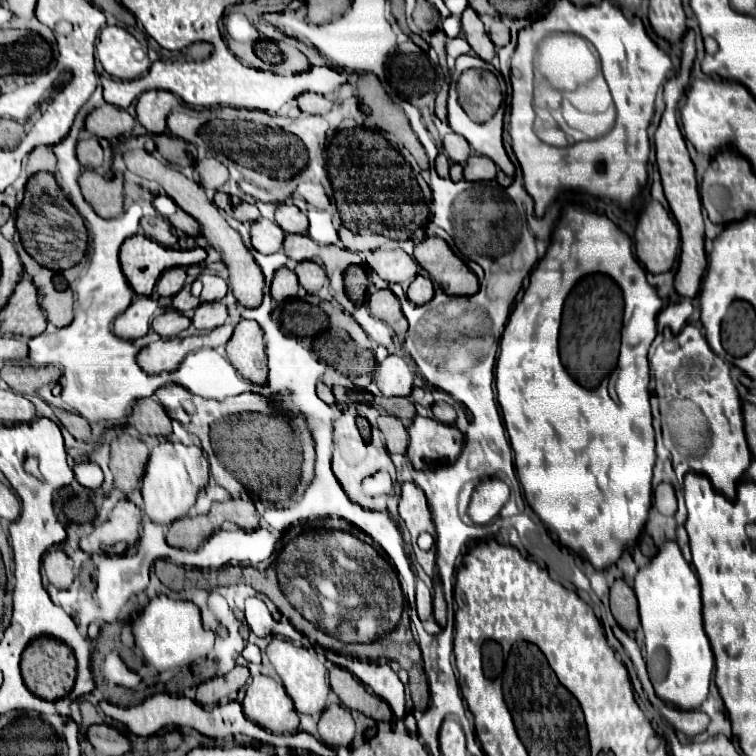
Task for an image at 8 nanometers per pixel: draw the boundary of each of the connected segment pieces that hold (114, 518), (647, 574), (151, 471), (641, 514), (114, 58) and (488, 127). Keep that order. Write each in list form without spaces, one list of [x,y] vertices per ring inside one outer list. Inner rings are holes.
[[[122,499],[110,511],[108,523],[96,526],[96,530],[97,534],[85,536],[79,542],[80,548],[90,555],[118,542],[134,545],[140,537],[140,509],[132,501]]]
[[[664,541],[658,553],[642,569],[638,569],[634,579],[634,593],[638,597],[640,624],[646,635],[646,663],[654,691],[660,693],[662,699],[668,699],[668,703],[680,703],[680,707],[700,707],[708,695],[708,685],[714,671],[714,653],[704,633],[698,577],[686,563],[676,541]]]
[[[160,443],[156,449],[158,463],[154,467],[146,467],[146,473],[142,477],[142,499],[144,499],[144,511],[146,515],[160,525],[170,525],[172,521],[188,515],[192,505],[196,503],[198,487],[192,481],[192,473],[198,473],[194,451],[182,443]]]
[[[570,205],[562,211],[562,217],[556,223],[556,229],[552,233],[550,245],[546,249],[544,255],[546,261],[538,261],[536,269],[530,273],[530,283],[522,295],[522,299],[516,303],[514,311],[510,313],[508,325],[504,329],[502,341],[500,341],[500,353],[498,353],[498,361],[496,361],[496,391],[498,391],[498,403],[502,407],[502,417],[506,423],[506,431],[510,435],[510,443],[514,449],[514,463],[516,463],[516,473],[520,479],[520,485],[524,489],[524,497],[530,503],[530,507],[534,509],[534,513],[544,521],[544,525],[554,531],[560,537],[560,543],[564,543],[566,547],[574,549],[574,551],[582,551],[582,555],[596,567],[596,569],[604,569],[608,565],[614,565],[618,561],[618,557],[622,555],[622,549],[626,545],[632,545],[644,523],[648,517],[648,509],[652,505],[652,467],[654,467],[654,429],[652,429],[652,413],[650,413],[650,391],[648,391],[648,381],[650,381],[650,369],[648,369],[648,349],[650,343],[656,337],[656,317],[658,313],[664,309],[664,299],[660,297],[658,289],[652,287],[646,281],[646,269],[638,263],[638,259],[634,257],[632,251],[632,241],[630,237],[616,225],[612,223],[604,213],[594,213],[590,209],[584,207],[576,207]],[[588,271],[604,271],[606,275],[612,275],[612,279],[616,279],[616,283],[620,283],[620,287],[624,287],[624,359],[620,359],[620,367],[618,367],[618,403],[612,401],[612,397],[608,395],[608,385],[598,385],[594,389],[586,389],[582,385],[576,385],[576,381],[572,379],[572,375],[568,375],[568,371],[564,371],[564,365],[561,363],[560,353],[558,350],[559,331],[561,326],[561,318],[564,302],[568,296],[568,287],[572,287],[572,283],[576,283],[576,279],[580,279],[580,275],[588,275]]]
[[[108,25],[100,31],[96,57],[110,77],[124,81],[142,77],[150,67],[150,61],[140,43],[118,25]]]
[[[450,93],[448,123],[452,131],[462,135],[476,153],[490,157],[508,177],[514,177],[516,167],[502,147],[502,113],[500,111],[486,123],[474,123],[466,115],[466,111],[458,105],[456,93]]]

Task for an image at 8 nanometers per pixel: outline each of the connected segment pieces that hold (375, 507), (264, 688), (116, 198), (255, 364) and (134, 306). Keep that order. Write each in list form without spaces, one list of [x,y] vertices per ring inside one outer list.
[[[346,407],[346,409],[342,409],[340,417],[334,421],[334,457],[332,457],[332,471],[336,473],[336,479],[342,483],[344,491],[348,493],[348,497],[352,501],[356,501],[362,507],[368,507],[372,511],[384,511],[387,507],[386,495],[373,496],[365,493],[362,489],[362,481],[382,471],[390,475],[393,483],[394,465],[392,465],[389,452],[384,447],[382,433],[380,433],[378,427],[372,427],[372,439],[370,439],[370,443],[366,443],[360,437],[358,429],[356,429],[356,423],[354,423],[354,417],[356,415],[358,415],[356,407]]]
[[[254,675],[242,701],[244,715],[272,733],[298,731],[300,715],[284,685],[266,675]]]
[[[82,171],[80,189],[84,191],[84,199],[100,217],[110,219],[122,211],[122,187],[106,181],[96,171]]]
[[[242,319],[226,345],[228,361],[252,383],[266,383],[268,367],[264,353],[262,329],[256,321]]]
[[[140,297],[130,303],[114,321],[114,333],[122,339],[144,337],[150,329],[150,317],[156,311],[156,301],[152,297]]]

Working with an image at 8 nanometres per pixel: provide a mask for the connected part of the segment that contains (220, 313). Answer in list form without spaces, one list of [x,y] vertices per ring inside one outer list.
[[[212,301],[212,303],[202,303],[200,307],[194,309],[192,315],[192,323],[196,329],[202,331],[212,331],[216,327],[220,327],[228,317],[226,307],[220,301]]]

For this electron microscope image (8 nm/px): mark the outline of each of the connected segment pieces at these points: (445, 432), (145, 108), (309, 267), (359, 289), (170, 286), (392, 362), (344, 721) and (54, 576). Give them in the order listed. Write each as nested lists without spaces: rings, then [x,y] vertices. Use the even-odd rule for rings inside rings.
[[[414,417],[408,425],[408,457],[416,465],[418,461],[456,461],[462,445],[464,435],[454,425],[444,425],[436,419]]]
[[[152,89],[138,97],[136,115],[138,121],[148,129],[148,133],[158,135],[166,131],[166,117],[176,105],[180,105],[180,101],[174,93]]]
[[[300,261],[294,269],[294,273],[298,275],[298,281],[300,285],[308,291],[308,293],[318,293],[320,287],[324,285],[326,281],[326,273],[324,269],[320,271],[320,265],[316,265],[314,261]]]
[[[352,265],[346,269],[344,273],[344,287],[346,287],[346,295],[350,297],[350,301],[358,307],[364,303],[366,299],[366,289],[368,289],[368,275],[366,269],[360,265]]]
[[[182,267],[168,269],[160,275],[160,279],[156,283],[156,291],[162,297],[174,297],[182,289],[184,281],[186,281],[186,271]]]
[[[388,355],[382,363],[376,365],[374,379],[386,397],[406,397],[410,395],[414,375],[402,357]]]
[[[330,705],[322,711],[318,721],[318,735],[328,747],[350,745],[354,733],[356,733],[356,723],[346,707]]]
[[[50,549],[44,555],[42,567],[44,567],[44,575],[48,577],[48,581],[58,589],[68,589],[70,583],[74,581],[72,559],[60,549]]]

